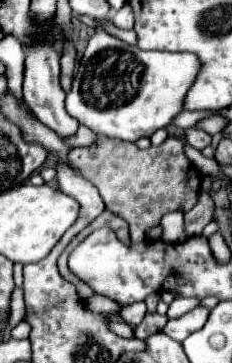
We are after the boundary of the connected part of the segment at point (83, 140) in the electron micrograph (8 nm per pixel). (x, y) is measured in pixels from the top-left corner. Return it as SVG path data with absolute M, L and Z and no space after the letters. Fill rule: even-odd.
M81 125L79 127L79 131L75 133L75 137L69 137L69 139L63 139L65 143L67 143L67 147L69 149L73 149L73 147L87 147L87 145L91 145L93 141L95 141L95 133L93 131L89 131L85 125Z

